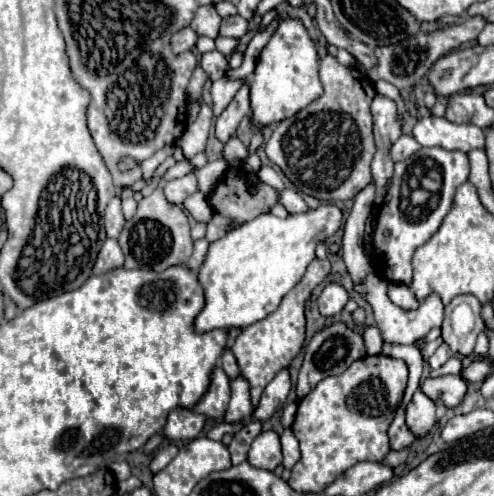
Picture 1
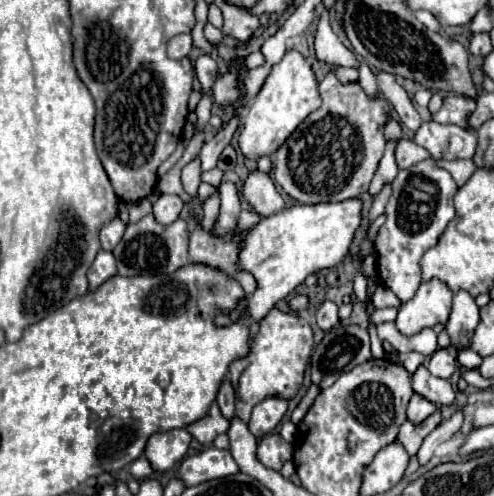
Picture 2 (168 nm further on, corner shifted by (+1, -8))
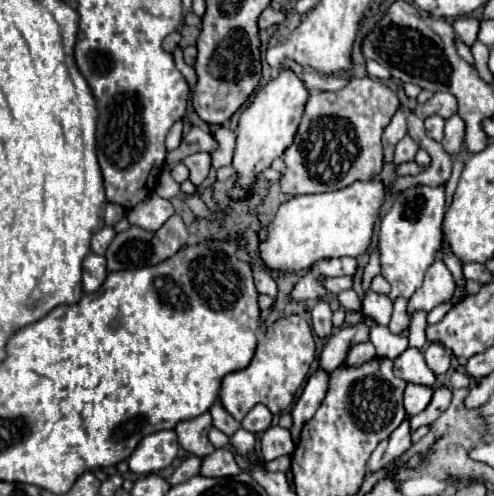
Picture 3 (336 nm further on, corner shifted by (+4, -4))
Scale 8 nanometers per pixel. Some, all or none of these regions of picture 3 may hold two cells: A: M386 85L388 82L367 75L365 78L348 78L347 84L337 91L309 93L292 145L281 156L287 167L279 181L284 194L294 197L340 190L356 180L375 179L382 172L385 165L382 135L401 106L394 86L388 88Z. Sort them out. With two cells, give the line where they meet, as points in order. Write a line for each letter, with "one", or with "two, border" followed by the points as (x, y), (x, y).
A: one

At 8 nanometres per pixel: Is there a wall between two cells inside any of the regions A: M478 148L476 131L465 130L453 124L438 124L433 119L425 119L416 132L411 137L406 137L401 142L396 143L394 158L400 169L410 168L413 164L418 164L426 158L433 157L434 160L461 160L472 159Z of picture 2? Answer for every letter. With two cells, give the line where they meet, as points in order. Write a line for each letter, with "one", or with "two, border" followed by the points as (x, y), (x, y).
A: two, border (410, 137), (421, 146), (430, 156)

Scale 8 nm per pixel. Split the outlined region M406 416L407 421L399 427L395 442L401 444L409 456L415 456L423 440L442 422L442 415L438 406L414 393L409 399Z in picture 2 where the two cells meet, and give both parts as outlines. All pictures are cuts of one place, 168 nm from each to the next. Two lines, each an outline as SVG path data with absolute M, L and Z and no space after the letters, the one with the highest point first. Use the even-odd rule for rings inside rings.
M414 393L409 399L408 406L406 408L406 416L409 422L412 424L419 424L426 418L429 418L431 414L434 414L439 407L429 402L429 400Z
M438 408L434 414L419 424L412 424L409 420L403 422L399 427L397 437L395 437L395 442L401 444L409 456L417 455L423 440L442 422L441 416L441 411Z

